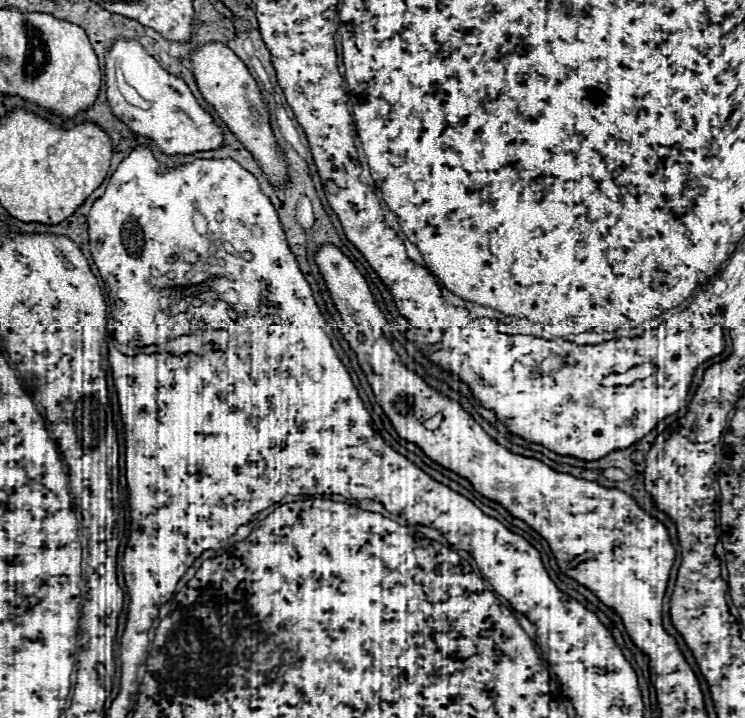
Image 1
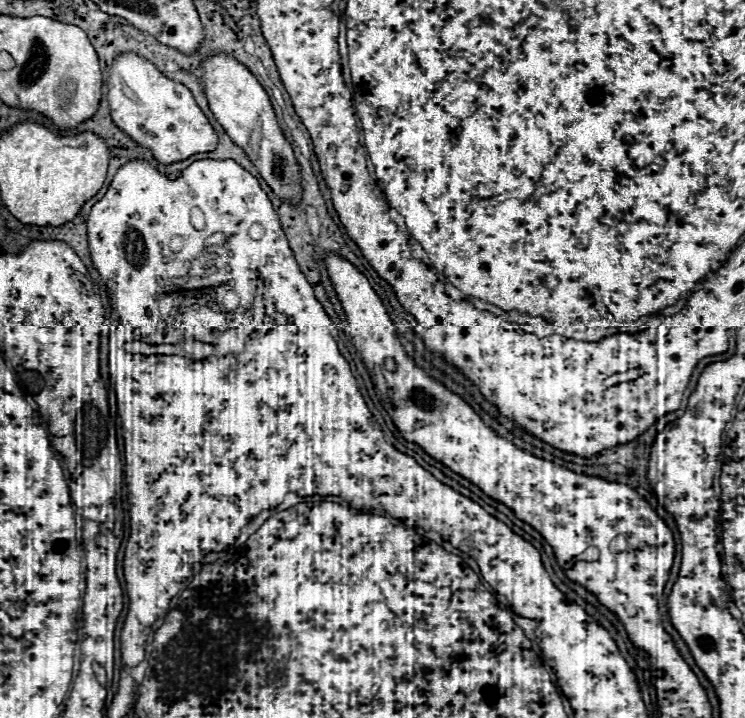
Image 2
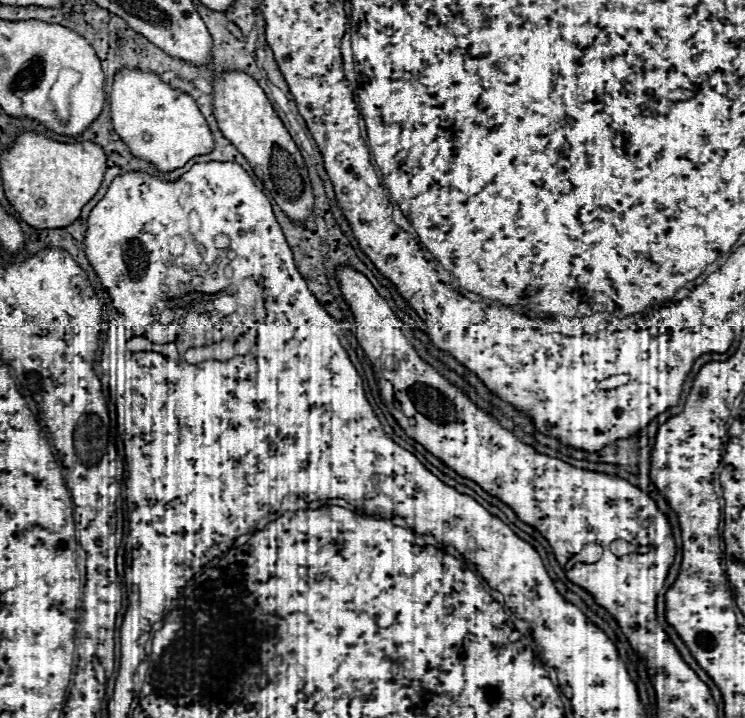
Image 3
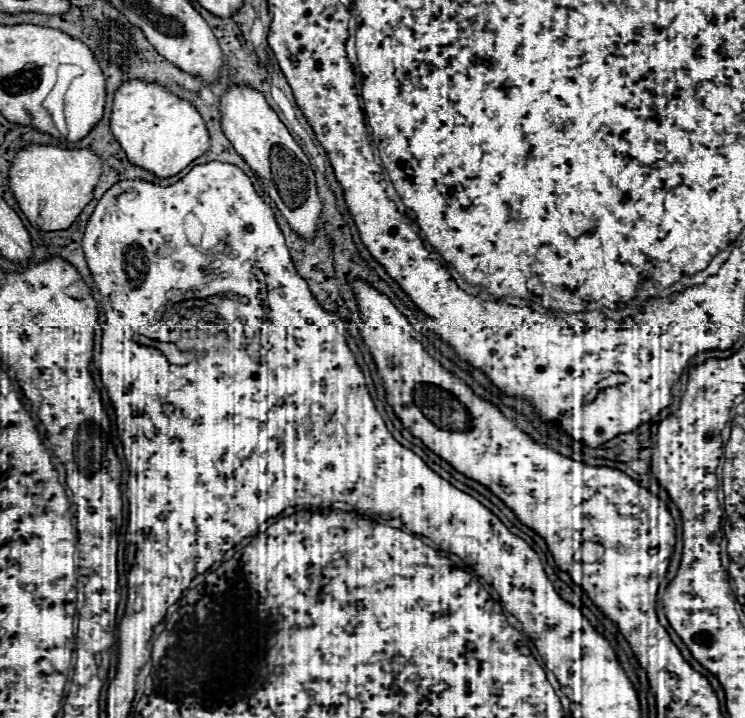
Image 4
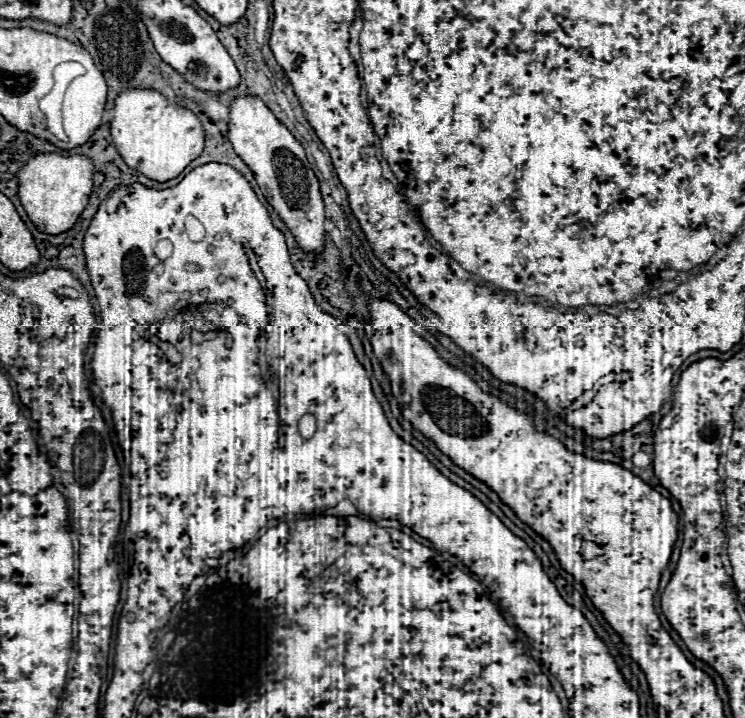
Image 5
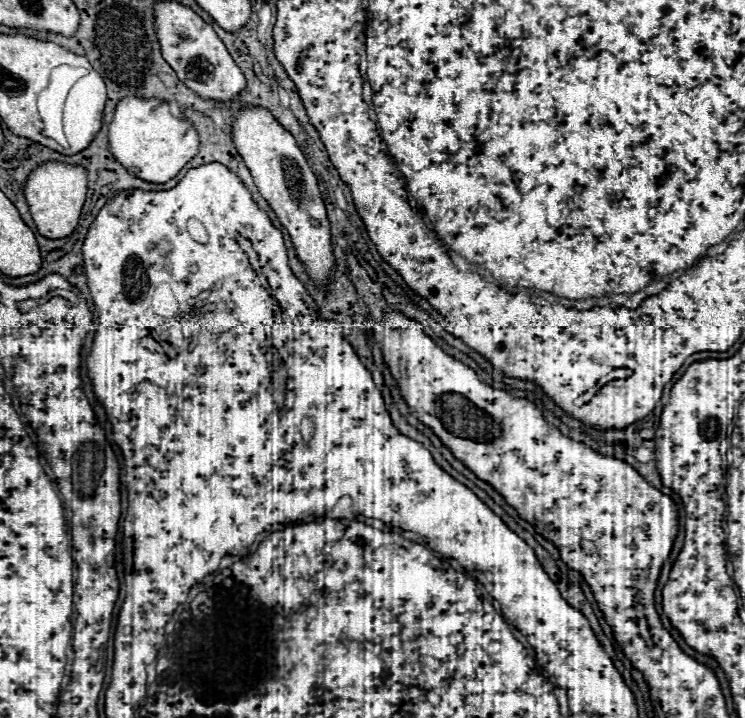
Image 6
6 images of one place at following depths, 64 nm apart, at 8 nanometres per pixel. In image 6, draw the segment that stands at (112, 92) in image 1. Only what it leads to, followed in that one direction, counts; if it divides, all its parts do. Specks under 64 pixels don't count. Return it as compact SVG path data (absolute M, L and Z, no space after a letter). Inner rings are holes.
M130 96L120 100L116 106L108 144L112 156L116 156L116 160L120 160L120 164L124 164L124 168L136 178L152 184L164 184L174 178L184 164L192 160L192 156L196 156L198 134L186 118L172 116L168 104L154 98L146 100Z

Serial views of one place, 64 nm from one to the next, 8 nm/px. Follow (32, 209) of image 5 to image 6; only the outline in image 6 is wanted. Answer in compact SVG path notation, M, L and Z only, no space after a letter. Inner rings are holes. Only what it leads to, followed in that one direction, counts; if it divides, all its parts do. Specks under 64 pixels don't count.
M48 162L36 168L28 176L24 196L28 200L30 214L38 226L38 232L50 240L60 240L60 238L70 236L78 224L80 210L86 200L86 190L88 190L88 180L86 180L86 172L82 166Z

